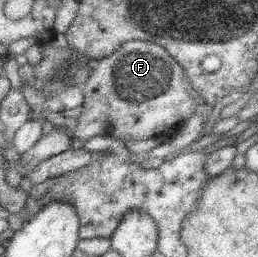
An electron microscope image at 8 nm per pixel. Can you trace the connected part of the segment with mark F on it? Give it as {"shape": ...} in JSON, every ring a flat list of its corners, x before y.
{"shape":[[142,40,127,41,111,56,99,60,83,90,84,110,74,130,78,143,94,135,108,135,127,144,166,135,172,128,178,131,195,108,205,104,180,62,174,61,163,45]]}

